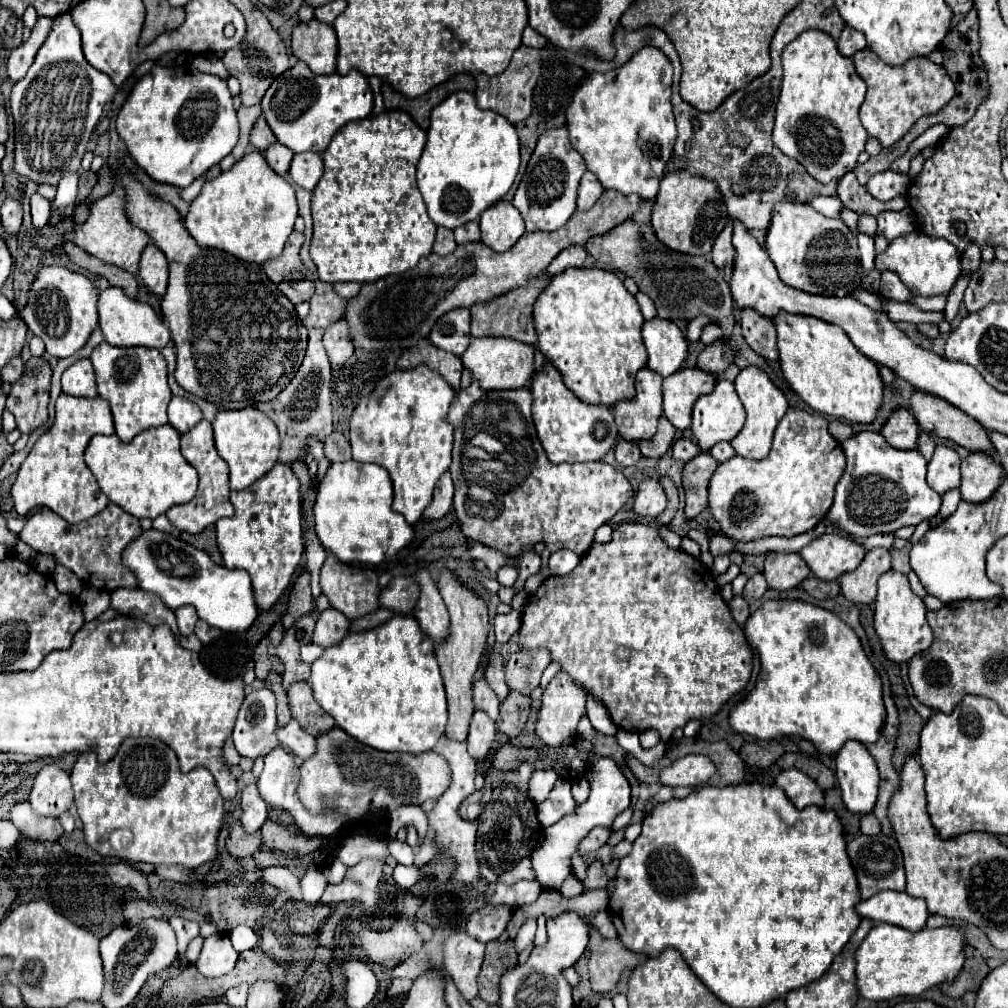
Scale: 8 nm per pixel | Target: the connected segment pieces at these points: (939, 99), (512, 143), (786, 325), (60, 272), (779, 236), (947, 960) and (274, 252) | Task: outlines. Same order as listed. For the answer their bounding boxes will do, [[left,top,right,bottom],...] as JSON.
[[852,49,954,149],[418,91,520,229],[776,313,884,423],[20,265,98,357],[766,201,864,297],[854,923,966,1001],[184,151,296,263]]

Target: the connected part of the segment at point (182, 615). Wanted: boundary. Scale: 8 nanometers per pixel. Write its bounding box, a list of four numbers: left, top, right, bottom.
[174,607,198,635]

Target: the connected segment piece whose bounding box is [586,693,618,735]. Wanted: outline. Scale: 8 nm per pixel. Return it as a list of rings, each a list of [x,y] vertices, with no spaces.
[[[586,693],[586,715],[588,715],[592,727],[594,727],[598,733],[616,735],[618,725],[610,719],[608,709],[604,707],[604,703],[598,701],[598,699],[596,699],[594,695],[590,695],[590,693]]]

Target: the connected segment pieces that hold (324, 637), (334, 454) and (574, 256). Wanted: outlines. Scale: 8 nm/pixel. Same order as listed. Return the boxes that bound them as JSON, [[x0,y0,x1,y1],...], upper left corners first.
[[314,609,350,647],[324,431,352,463],[546,245,588,277]]

